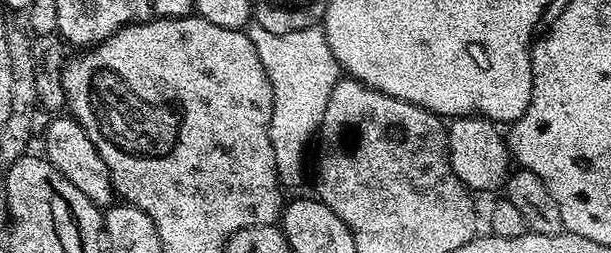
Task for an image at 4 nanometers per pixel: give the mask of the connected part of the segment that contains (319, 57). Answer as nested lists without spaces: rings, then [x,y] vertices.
[[[253,25],[248,28],[247,34],[259,53],[259,61],[273,89],[269,139],[273,142],[277,174],[282,184],[289,185],[305,175],[305,146],[313,134],[316,136],[320,132],[327,103],[339,81],[339,68],[320,26],[272,35],[267,33],[267,29]]]

